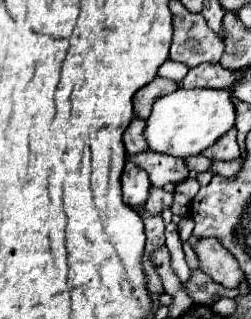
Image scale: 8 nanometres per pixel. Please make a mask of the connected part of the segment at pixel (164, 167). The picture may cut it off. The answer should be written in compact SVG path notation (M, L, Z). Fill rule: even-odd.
M142 151L136 155L126 155L126 159L144 169L154 187L164 187L168 183L182 183L188 177L188 167L184 159L176 159L172 155Z

